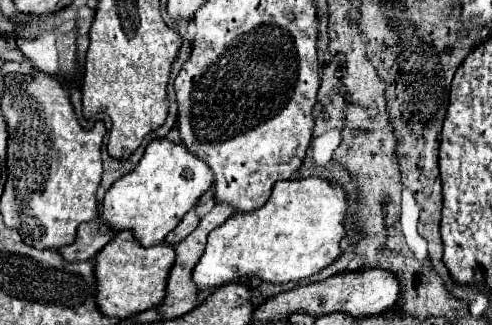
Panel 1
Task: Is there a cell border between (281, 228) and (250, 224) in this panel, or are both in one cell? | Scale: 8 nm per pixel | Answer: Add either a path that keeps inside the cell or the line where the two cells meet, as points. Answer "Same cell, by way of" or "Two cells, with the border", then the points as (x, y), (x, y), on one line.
Same cell, by way of (265, 229)

